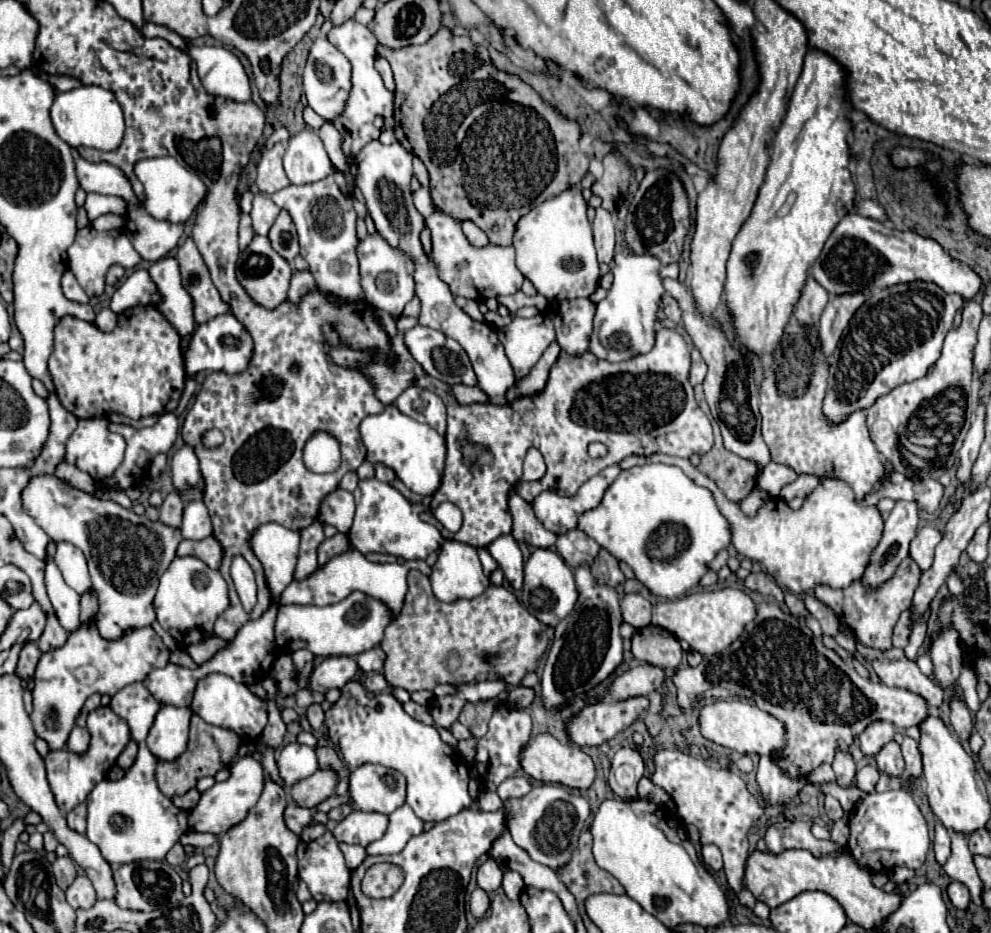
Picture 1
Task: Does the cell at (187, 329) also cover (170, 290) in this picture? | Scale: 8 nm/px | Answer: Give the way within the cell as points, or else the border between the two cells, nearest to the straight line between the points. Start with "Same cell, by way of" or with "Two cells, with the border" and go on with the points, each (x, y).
Same cell, by way of (180, 310)

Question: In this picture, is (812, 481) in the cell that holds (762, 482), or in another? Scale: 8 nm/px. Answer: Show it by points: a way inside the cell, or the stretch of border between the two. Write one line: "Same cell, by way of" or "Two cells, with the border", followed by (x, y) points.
Two cells, with the border (779, 497), (781, 489), (783, 489), (785, 485), (788, 485), (789, 483), (795, 481), (798, 475)

